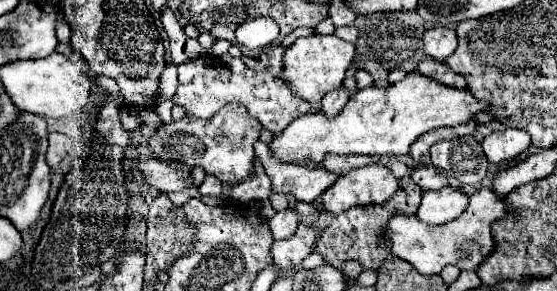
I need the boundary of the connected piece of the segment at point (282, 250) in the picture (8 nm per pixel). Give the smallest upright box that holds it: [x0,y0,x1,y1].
[271,224,321,270]

